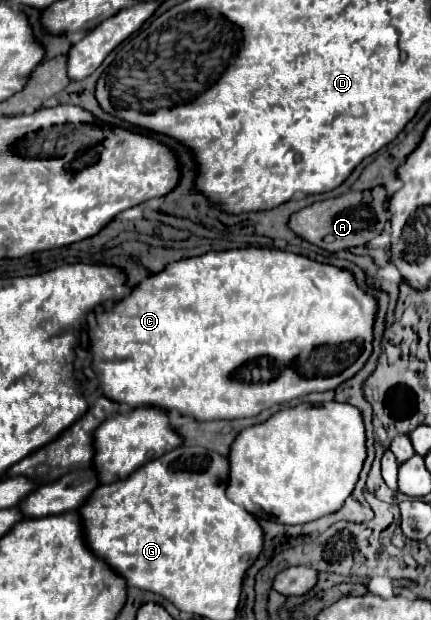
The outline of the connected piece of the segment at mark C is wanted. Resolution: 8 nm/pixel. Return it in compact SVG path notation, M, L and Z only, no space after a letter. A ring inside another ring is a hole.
M236 248L226 252L208 252L198 258L188 258L174 262L166 266L160 274L154 274L140 282L134 292L118 304L114 310L108 310L98 316L96 330L88 330L90 344L92 344L92 368L96 368L100 378L100 388L104 394L116 402L126 402L128 406L160 406L166 410L180 410L186 416L194 416L196 420L234 420L234 418L248 418L256 416L262 410L290 402L294 398L312 394L312 392L326 392L338 388L338 384L350 380L356 372L364 368L364 364L372 356L372 342L374 342L374 318L378 312L378 300L358 288L356 278L350 270L340 270L332 264L322 264L312 258L284 252L284 250L272 250L272 248Z

